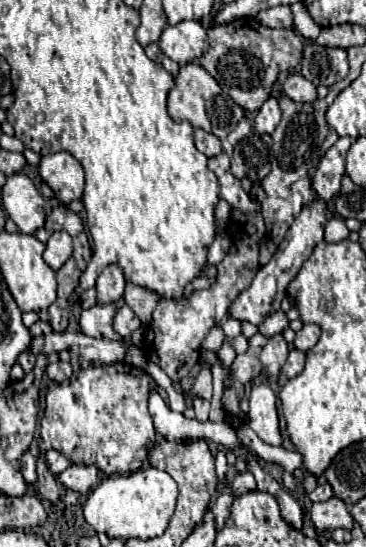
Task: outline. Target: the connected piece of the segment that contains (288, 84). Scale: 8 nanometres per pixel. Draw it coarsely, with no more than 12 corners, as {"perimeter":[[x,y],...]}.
{"perimeter":[[288,74],[282,88],[294,102],[316,100],[316,86]]}

